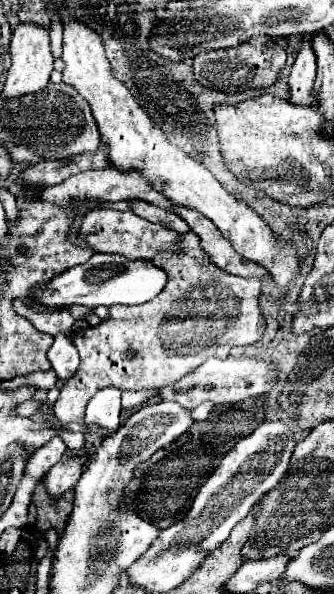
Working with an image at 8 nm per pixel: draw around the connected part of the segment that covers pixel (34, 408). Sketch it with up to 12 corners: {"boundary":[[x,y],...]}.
{"boundary":[[31,399],[21,403],[17,413],[31,417],[39,413],[43,403]]}

